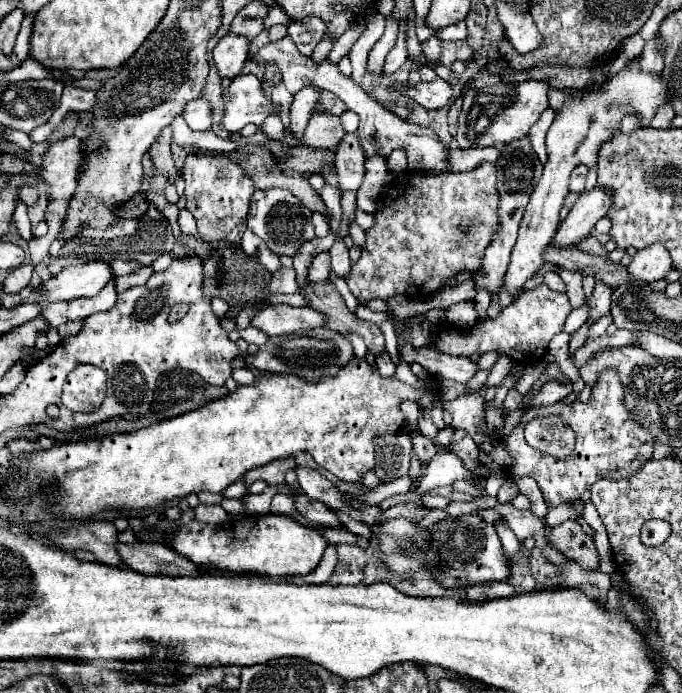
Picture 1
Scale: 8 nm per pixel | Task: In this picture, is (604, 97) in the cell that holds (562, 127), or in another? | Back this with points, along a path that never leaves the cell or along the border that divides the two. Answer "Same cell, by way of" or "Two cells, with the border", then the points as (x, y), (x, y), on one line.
Same cell, by way of (583, 112)

